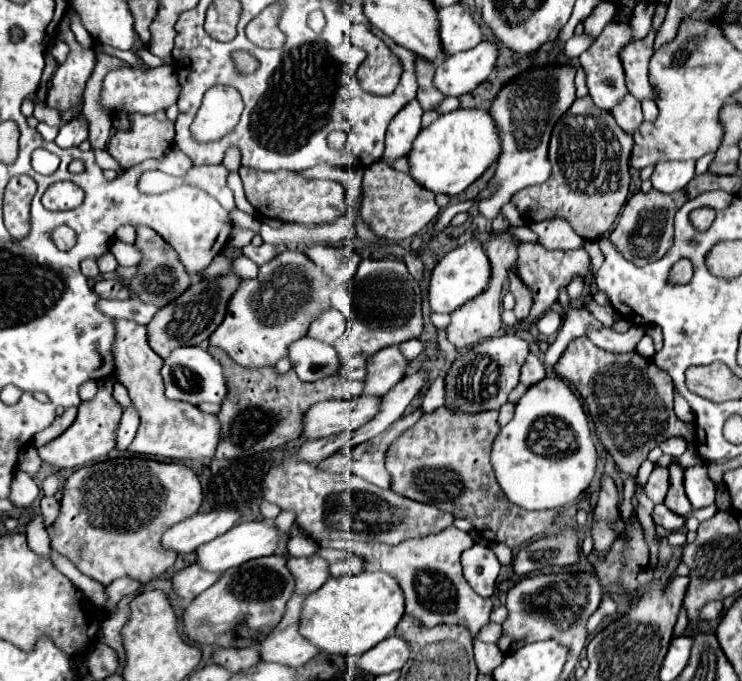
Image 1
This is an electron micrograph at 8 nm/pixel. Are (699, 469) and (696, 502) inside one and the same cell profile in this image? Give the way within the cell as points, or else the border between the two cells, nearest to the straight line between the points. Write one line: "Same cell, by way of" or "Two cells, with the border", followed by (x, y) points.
Same cell, by way of (694, 486)

